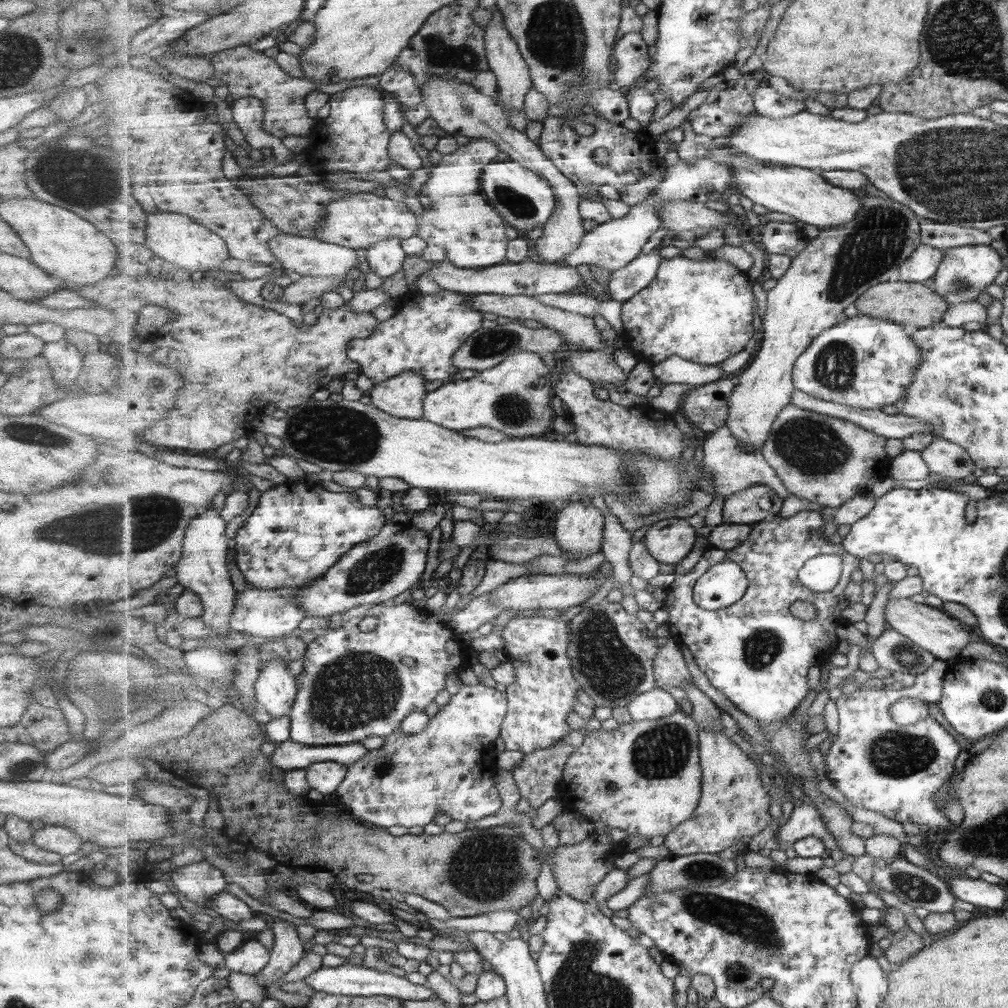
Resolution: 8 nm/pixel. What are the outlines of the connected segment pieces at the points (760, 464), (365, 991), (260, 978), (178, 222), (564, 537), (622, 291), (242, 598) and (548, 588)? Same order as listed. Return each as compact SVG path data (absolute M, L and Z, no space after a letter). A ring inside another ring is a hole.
M722 426L717 432L712 433L704 440L703 460L711 476L715 474L713 488L722 498L730 497L733 493L741 492L750 486L765 484L770 486L781 498L789 496L788 488L784 485L782 478L777 471L769 464L761 449L755 449L749 452L734 436L732 430L727 426Z
M345 962L338 967L320 967L304 978L314 991L327 992L337 996L389 996L391 998L407 1000L433 1000L439 997L432 988L413 984L406 976L397 976L393 972L382 972L375 968L366 968Z
M269 921L274 932L274 947L271 960L261 972L254 974L255 980L261 984L271 984L281 980L289 970L293 970L303 958L303 941L295 924L283 921Z
M174 212L149 214L147 219L147 242L145 254L151 262L173 263L177 267L185 267L191 276L200 276L208 271L216 270L227 258L231 258L227 241L213 232L206 225L199 224L190 216Z
M576 499L573 502L565 503L563 509L559 510L555 519L555 540L563 551L569 553L571 561L579 561L602 552L603 537L605 537L605 515L595 508L591 503L587 505Z
M658 250L642 254L625 268L609 276L609 296L619 302L627 302L655 280L661 261Z
M319 577L319 579L315 579L315 581L309 581L309 583L301 585L301 587L283 588L279 590L259 589L251 585L251 583L247 583L247 580L245 580L245 587L241 594L237 595L237 598L235 598L235 610L233 616L230 616L229 619L229 624L232 626L232 630L236 630L239 633L246 632L253 636L263 636L265 638L277 638L283 636L283 634L291 635L292 632L297 633L300 622L307 617L306 612L298 606L297 596L299 596L299 592L301 592L301 590L311 588L317 580L321 580L321 577Z
M560 574L537 576L521 576L511 579L504 585L498 586L491 594L493 603L497 603L502 610L531 610L531 608L556 608L557 610L567 610L573 606L580 606L589 600L595 593L595 580L587 578L587 575Z

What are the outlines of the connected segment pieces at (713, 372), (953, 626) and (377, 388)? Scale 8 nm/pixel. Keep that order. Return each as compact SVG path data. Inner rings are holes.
M670 356L663 362L653 364L653 370L661 386L677 383L697 387L730 376L721 366L699 364L680 356Z
M888 598L885 606L885 620L889 622L891 628L908 636L915 644L931 652L936 659L947 663L959 658L963 648L971 644L971 630L965 628L963 621L952 617L942 608L919 604L911 600L911 598Z
M407 370L383 383L374 385L370 390L371 402L381 410L411 420L425 418L424 400L427 396L426 378Z

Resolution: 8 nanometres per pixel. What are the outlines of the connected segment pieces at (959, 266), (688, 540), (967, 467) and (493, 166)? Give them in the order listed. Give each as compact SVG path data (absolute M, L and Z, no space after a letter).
M991 245L966 246L948 248L937 274L934 276L933 289L939 293L950 306L957 306L962 302L975 301L977 296L985 292L987 286L995 284L999 272L1003 270L1003 257Z
M667 518L656 522L643 537L649 553L665 565L676 565L687 558L699 534L687 518Z
M934 437L931 444L922 450L921 456L927 461L931 474L937 474L939 478L969 481L973 468L977 467L964 446L943 437Z
M500 158L488 164L481 176L481 192L494 206L511 227L518 230L521 235L538 226L545 226L556 213L556 192L549 182L538 173L524 168L522 164Z

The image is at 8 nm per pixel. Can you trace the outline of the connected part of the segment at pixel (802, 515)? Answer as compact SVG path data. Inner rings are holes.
M803 510L793 517L775 517L771 521L762 521L753 525L751 537L734 550L719 550L706 548L702 557L692 570L686 575L676 575L676 579L666 591L663 608L669 612L667 626L670 636L676 637L691 651L696 664L709 678L711 684L723 693L739 710L755 718L759 728L769 726L777 721L783 722L795 712L795 708L805 700L811 692L809 684L810 669L820 665L827 654L833 654L839 644L839 636L835 628L843 624L850 624L844 617L844 611L850 606L845 588L851 582L853 572L861 566L861 560L847 553L842 544L831 544L827 539L830 527L823 520L819 511ZM835 554L843 558L843 572L839 585L832 592L814 592L806 588L798 578L798 572L805 564L817 556ZM725 560L733 560L745 571L750 586L745 597L729 608L717 611L705 610L694 600L694 587L699 578L706 574L715 564ZM805 601L812 603L817 610L814 621L800 620L791 614L791 606L795 602Z

